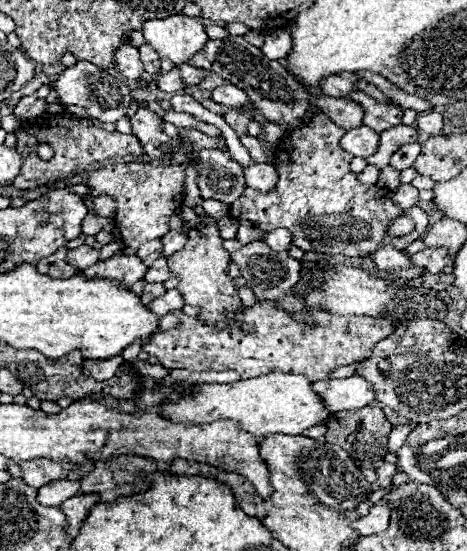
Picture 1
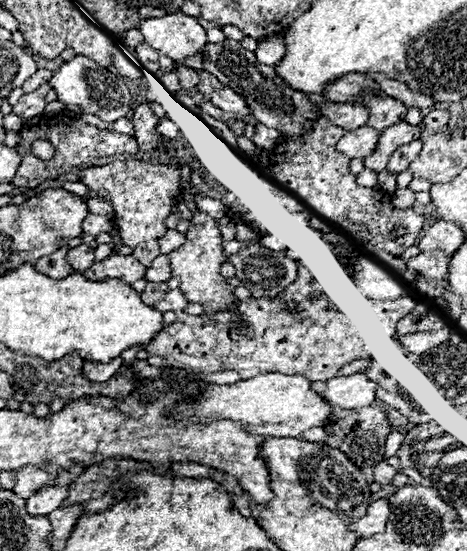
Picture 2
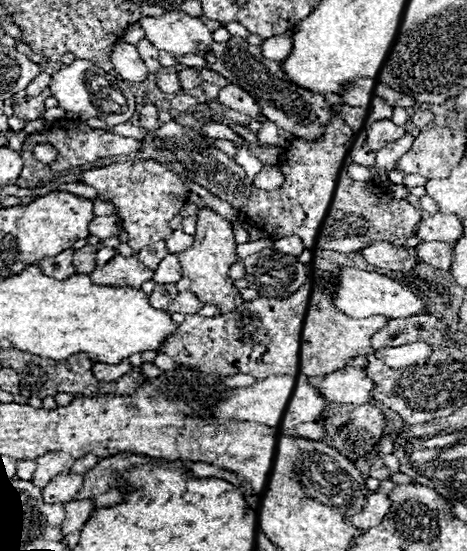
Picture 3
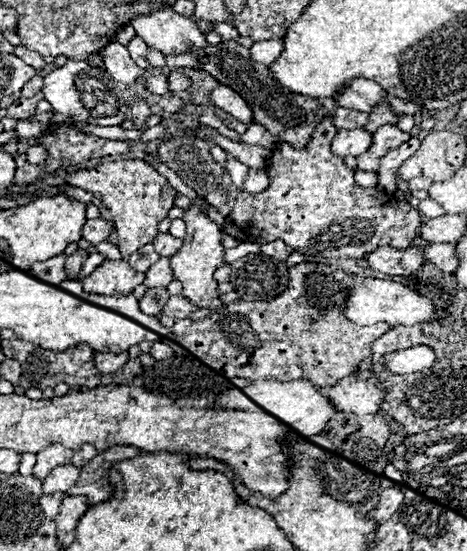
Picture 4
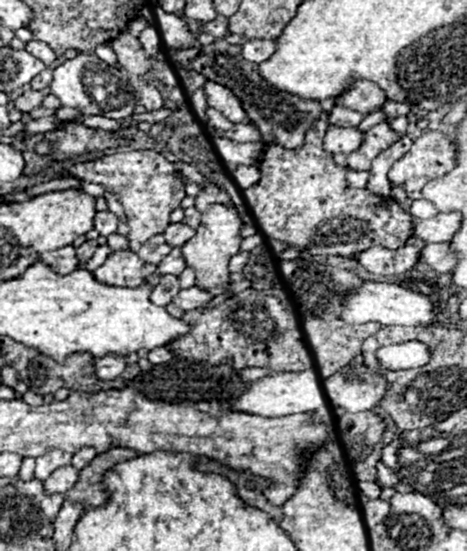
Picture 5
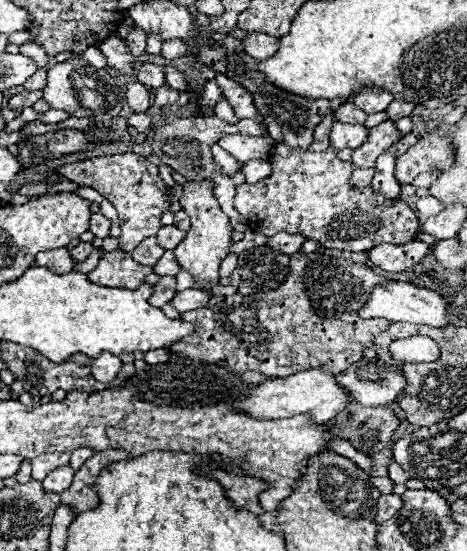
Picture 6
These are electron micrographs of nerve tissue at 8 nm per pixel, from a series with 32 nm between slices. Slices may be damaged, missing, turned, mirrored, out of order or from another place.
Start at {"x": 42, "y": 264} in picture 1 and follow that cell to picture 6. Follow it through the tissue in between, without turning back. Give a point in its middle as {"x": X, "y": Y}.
{"x": 59, "y": 261}

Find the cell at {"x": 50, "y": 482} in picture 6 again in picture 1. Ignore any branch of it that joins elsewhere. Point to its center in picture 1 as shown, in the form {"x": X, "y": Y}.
{"x": 54, "y": 496}

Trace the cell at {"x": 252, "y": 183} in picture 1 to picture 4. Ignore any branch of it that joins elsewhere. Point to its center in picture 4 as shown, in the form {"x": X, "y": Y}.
{"x": 257, "y": 181}

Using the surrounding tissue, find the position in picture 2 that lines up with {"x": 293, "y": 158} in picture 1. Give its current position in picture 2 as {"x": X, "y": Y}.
{"x": 291, "y": 162}

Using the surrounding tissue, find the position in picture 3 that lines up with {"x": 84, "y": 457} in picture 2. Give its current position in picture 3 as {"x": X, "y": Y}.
{"x": 97, "y": 451}

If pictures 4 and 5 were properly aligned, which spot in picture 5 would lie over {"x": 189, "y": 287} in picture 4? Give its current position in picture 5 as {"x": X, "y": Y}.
{"x": 200, "y": 277}

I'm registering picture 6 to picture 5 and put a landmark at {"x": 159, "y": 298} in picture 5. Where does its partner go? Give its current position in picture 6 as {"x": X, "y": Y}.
{"x": 154, "y": 300}

